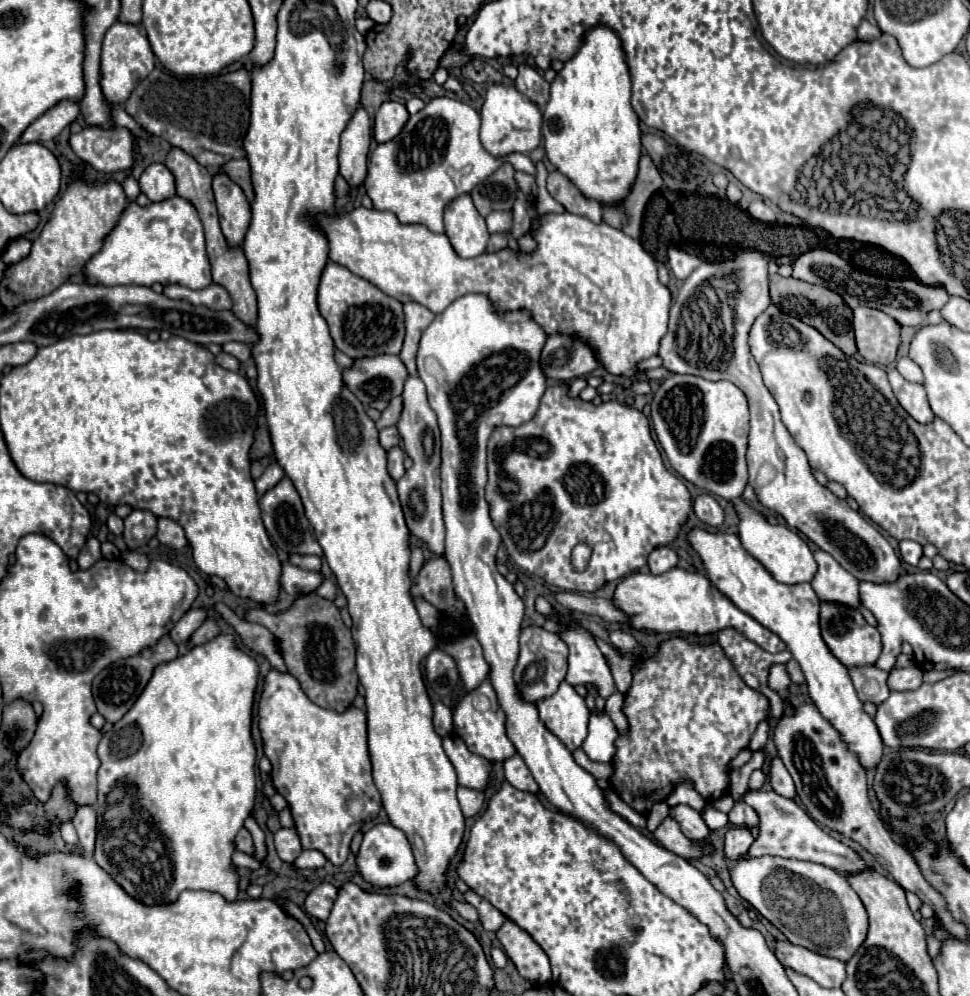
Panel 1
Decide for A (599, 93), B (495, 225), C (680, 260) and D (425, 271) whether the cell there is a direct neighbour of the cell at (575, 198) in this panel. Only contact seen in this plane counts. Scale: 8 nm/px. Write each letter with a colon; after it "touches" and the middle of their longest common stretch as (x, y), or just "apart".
A: touches (576, 187)
B: apart
C: apart
D: touches (584, 217)

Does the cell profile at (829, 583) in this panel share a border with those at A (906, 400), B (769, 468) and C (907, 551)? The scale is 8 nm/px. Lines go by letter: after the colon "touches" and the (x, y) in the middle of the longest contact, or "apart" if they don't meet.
A: apart
B: touches (838, 563)
C: apart

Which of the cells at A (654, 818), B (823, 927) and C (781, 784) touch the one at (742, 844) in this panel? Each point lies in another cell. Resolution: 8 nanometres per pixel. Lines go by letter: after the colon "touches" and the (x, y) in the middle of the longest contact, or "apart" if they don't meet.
A: apart
B: touches (738, 860)
C: apart

